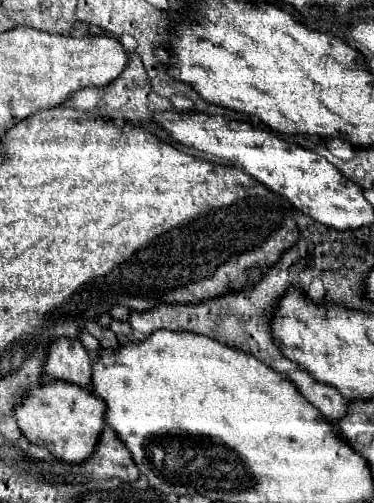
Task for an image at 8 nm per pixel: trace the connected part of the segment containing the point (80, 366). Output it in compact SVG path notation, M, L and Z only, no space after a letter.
M70 338L56 340L48 350L44 372L54 376L56 380L66 380L82 388L90 388L92 384L90 380L92 360L78 338L76 340L70 340Z

